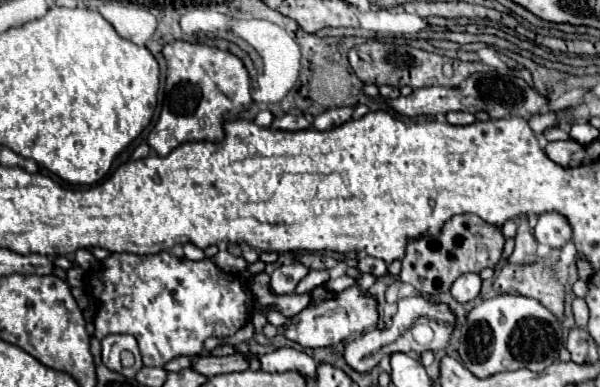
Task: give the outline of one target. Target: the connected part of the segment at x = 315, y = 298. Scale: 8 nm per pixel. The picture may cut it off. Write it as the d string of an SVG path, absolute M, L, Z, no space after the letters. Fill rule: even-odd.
M318 285L318 287L314 287L314 289L310 291L310 297L312 297L310 305L314 305L314 303L322 303L322 299L332 299L334 295L336 295L336 293L330 291L330 289L326 289L326 285Z

